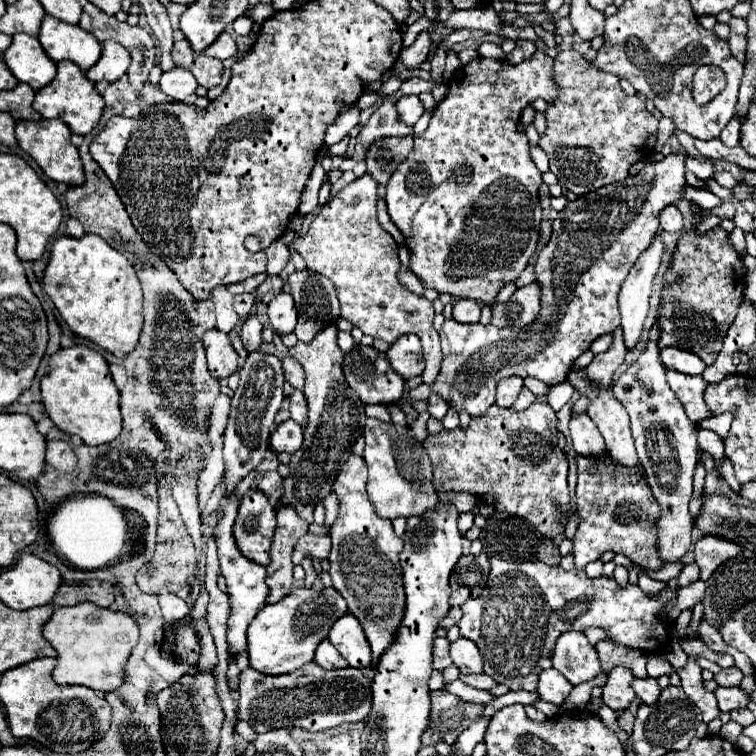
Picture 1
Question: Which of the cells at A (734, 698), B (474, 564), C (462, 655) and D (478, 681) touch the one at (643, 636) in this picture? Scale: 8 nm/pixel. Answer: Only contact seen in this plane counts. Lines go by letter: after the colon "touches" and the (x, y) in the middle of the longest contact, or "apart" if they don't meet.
A: apart
B: touches (484, 586)
C: touches (477, 648)
D: touches (491, 676)

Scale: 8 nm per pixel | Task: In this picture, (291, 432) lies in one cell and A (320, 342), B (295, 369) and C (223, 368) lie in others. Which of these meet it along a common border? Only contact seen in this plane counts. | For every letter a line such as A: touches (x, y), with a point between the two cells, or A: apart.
A: touches (302, 442)
B: apart
C: apart

